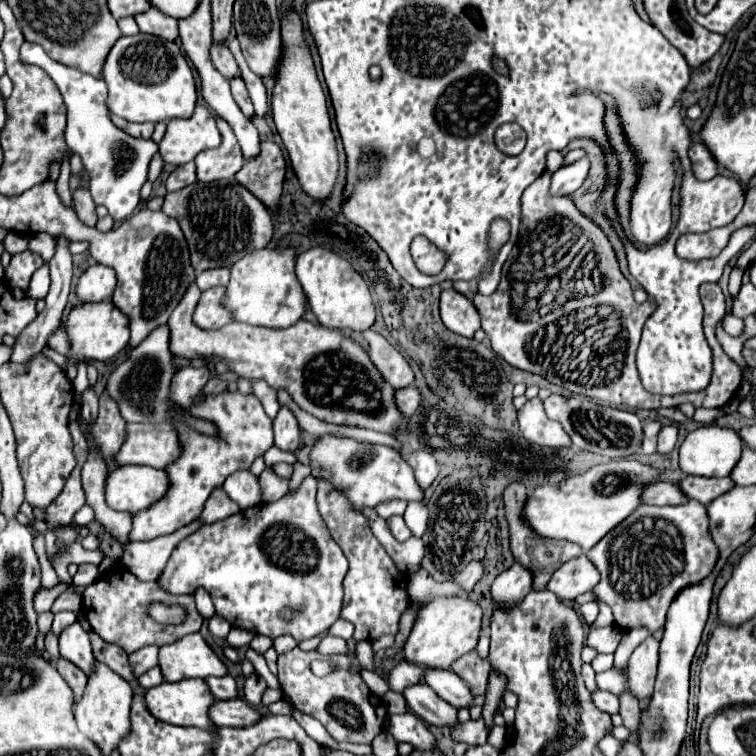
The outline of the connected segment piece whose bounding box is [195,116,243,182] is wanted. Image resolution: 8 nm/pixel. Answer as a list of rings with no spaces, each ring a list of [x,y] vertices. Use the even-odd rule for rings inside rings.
[[[215,116],[217,128],[221,132],[221,146],[213,150],[203,150],[197,154],[197,180],[199,182],[213,182],[221,178],[233,178],[241,166],[243,166],[243,154],[237,144],[237,138],[233,136],[233,130],[225,120]]]

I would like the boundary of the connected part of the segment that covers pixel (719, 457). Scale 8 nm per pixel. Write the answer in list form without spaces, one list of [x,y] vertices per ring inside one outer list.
[[[701,426],[693,432],[687,434],[685,442],[679,448],[679,466],[685,474],[693,474],[693,476],[715,476],[715,478],[723,478],[729,476],[733,466],[739,462],[743,450],[743,442],[739,438],[739,434],[731,428],[719,428],[719,426]]]

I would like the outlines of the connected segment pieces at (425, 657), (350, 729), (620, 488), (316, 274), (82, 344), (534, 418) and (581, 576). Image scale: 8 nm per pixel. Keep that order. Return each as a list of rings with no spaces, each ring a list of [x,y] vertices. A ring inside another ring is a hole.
[[[443,596],[429,602],[415,620],[413,630],[405,644],[405,658],[413,664],[429,668],[449,668],[453,660],[471,652],[477,646],[481,630],[481,606],[467,596]]]
[[[295,646],[287,654],[281,654],[277,658],[281,688],[291,698],[293,706],[299,712],[317,718],[333,738],[357,742],[357,744],[371,744],[373,738],[379,732],[383,732],[385,722],[387,722],[387,708],[385,708],[383,700],[377,698],[367,688],[367,684],[361,680],[361,676],[351,676],[351,672],[349,672],[351,660],[347,656],[331,656],[329,660],[335,662],[337,668],[323,678],[315,676],[311,672],[309,664],[319,658],[321,658],[321,654],[317,654],[315,650],[305,652],[299,646]]]
[[[611,460],[593,466],[579,476],[565,478],[559,488],[551,484],[537,486],[533,494],[525,500],[521,514],[529,528],[537,532],[537,536],[569,540],[579,544],[583,550],[589,550],[641,504],[643,486],[657,480],[657,468],[645,466],[635,460]]]
[[[317,246],[317,248],[311,248],[297,256],[295,274],[303,286],[307,304],[309,304],[311,312],[317,316],[321,326],[335,328],[335,330],[355,330],[355,332],[365,332],[373,326],[375,308],[371,302],[369,286],[351,268],[351,264],[347,260],[343,260],[341,256],[337,256],[331,250]]]
[[[111,302],[75,306],[61,324],[63,324],[63,328],[67,332],[67,340],[69,340],[67,376],[71,381],[75,380],[77,376],[77,362],[109,360],[119,350],[123,350],[129,340],[129,318],[125,314],[121,314],[121,310],[117,310]]]
[[[539,398],[525,402],[525,406],[519,410],[519,424],[521,424],[521,434],[533,444],[553,446],[553,448],[563,448],[571,444],[561,424],[547,418],[543,402]]]
[[[583,554],[577,560],[569,560],[567,564],[563,564],[549,580],[547,590],[553,592],[559,600],[563,602],[571,602],[575,600],[579,594],[589,592],[589,588],[593,588],[599,580],[599,572],[597,568],[587,560],[587,556]]]

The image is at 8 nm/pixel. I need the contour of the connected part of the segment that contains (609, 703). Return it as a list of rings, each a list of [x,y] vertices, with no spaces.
[[[599,690],[599,692],[591,694],[591,700],[593,700],[593,704],[595,704],[599,710],[603,710],[603,712],[607,712],[607,714],[617,714],[617,712],[619,712],[619,698],[613,696],[613,694],[609,694],[609,692]]]

